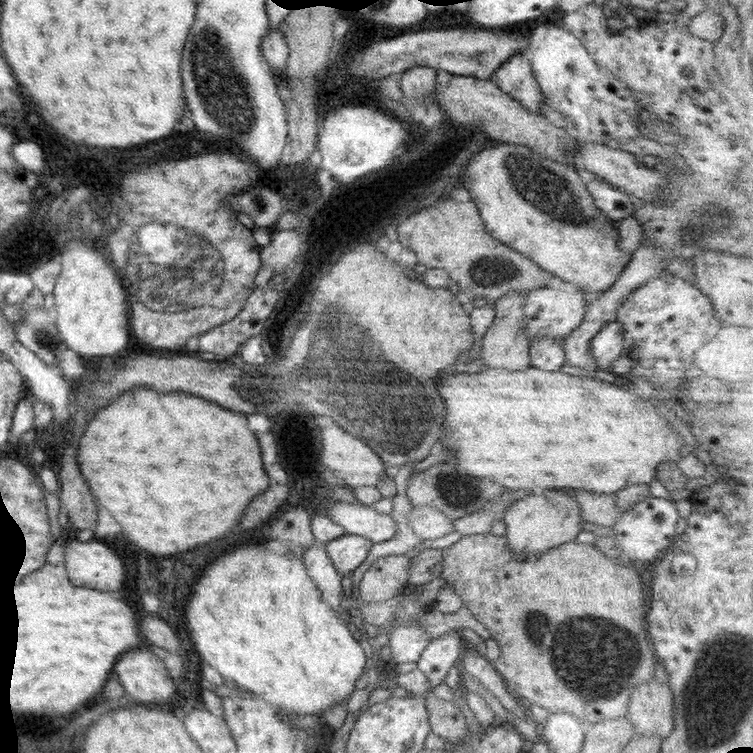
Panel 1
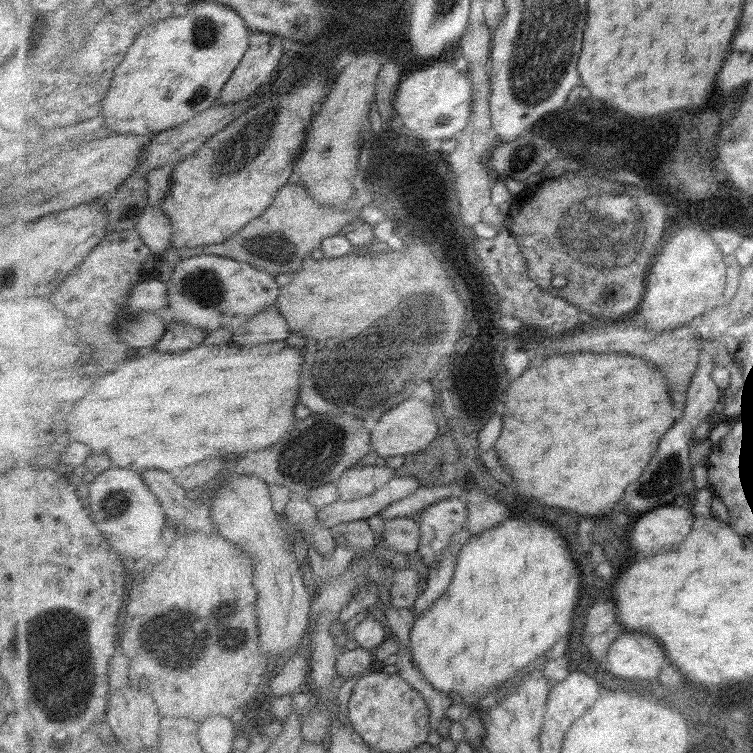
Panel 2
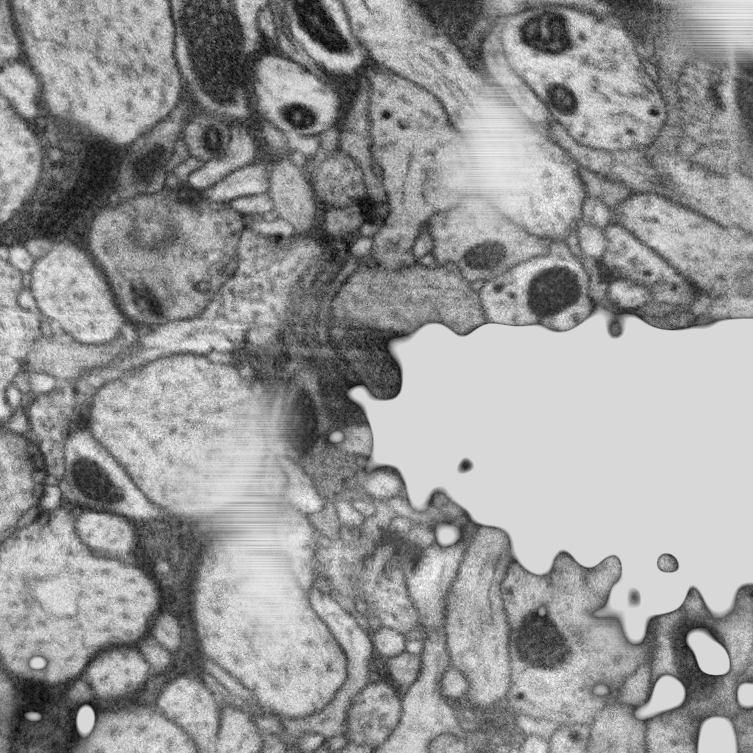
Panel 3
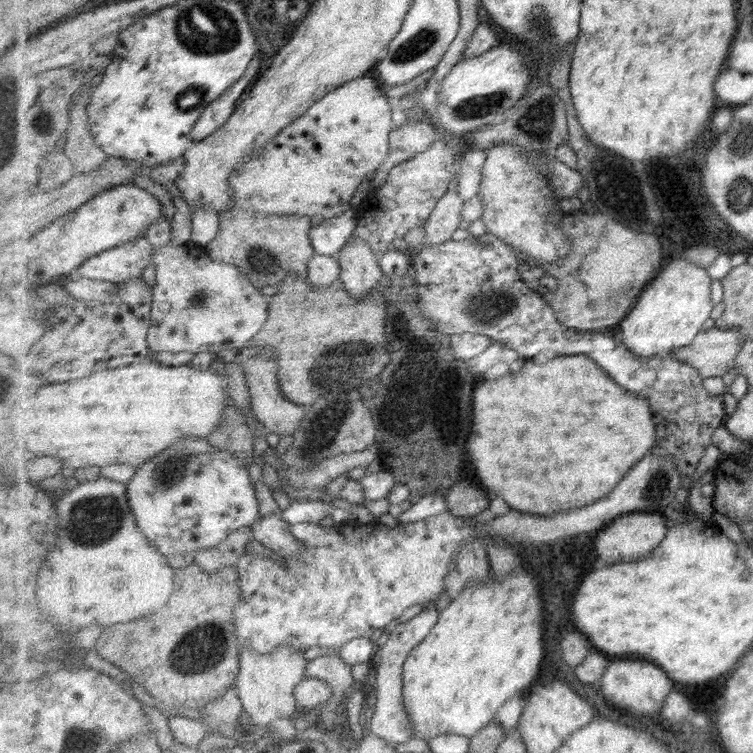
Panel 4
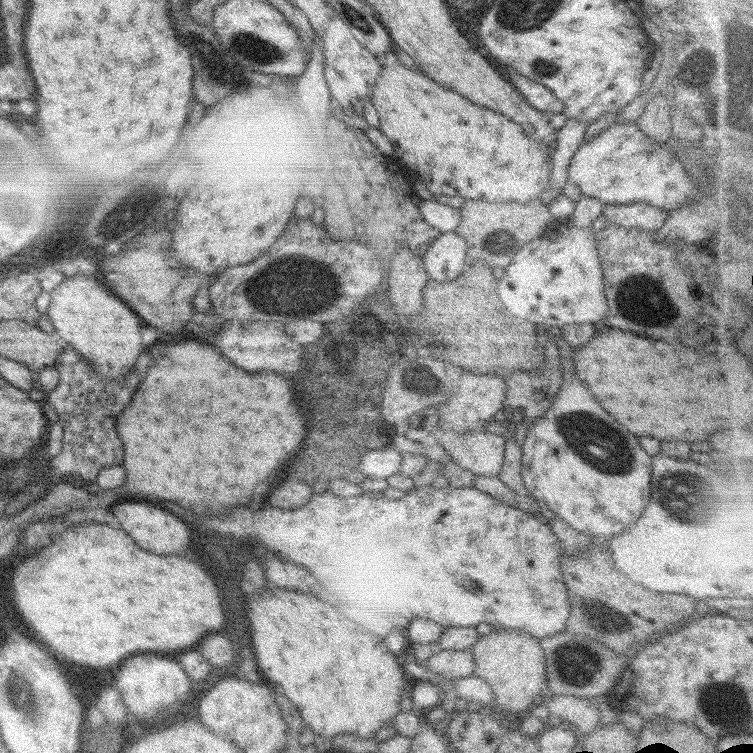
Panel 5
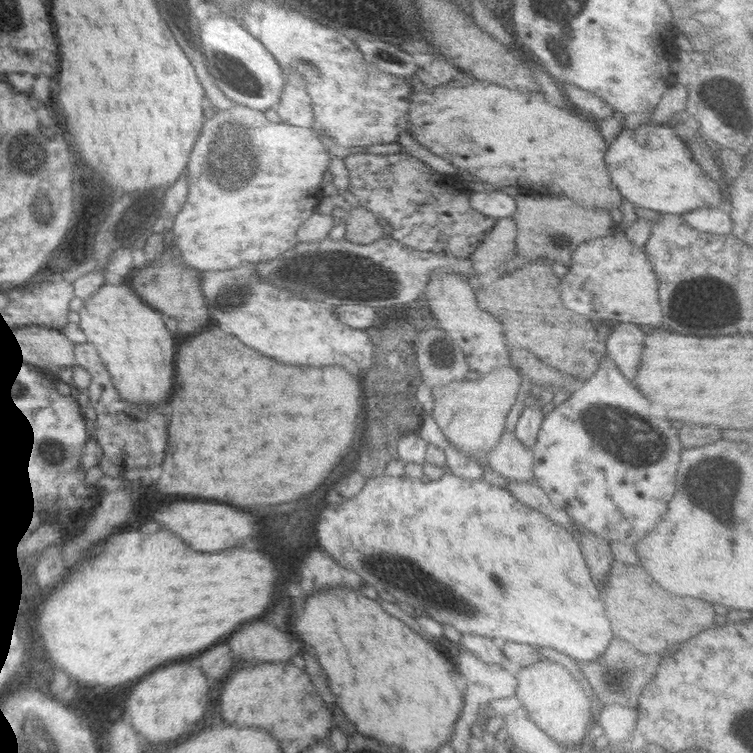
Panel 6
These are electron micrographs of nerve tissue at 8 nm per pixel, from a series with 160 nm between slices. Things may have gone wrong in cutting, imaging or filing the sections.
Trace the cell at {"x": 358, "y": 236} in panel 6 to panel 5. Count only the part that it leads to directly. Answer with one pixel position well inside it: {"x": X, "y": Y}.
{"x": 339, "y": 219}

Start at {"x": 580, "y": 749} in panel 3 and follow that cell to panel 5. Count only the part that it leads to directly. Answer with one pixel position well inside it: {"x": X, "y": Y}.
{"x": 610, "y": 748}

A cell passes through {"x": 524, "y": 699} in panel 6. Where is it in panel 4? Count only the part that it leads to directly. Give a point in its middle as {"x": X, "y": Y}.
{"x": 265, "y": 684}

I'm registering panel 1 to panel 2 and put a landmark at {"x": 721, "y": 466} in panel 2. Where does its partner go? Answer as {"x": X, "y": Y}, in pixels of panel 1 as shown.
{"x": 44, "y": 511}

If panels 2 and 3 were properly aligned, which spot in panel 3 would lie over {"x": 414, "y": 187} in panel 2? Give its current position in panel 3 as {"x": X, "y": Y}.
{"x": 338, "y": 187}

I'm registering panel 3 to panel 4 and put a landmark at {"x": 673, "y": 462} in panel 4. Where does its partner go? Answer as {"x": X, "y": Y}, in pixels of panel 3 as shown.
{"x": 79, "y": 462}

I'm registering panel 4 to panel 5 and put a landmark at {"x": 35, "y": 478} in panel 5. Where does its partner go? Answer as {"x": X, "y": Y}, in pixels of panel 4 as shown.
{"x": 734, "y": 490}

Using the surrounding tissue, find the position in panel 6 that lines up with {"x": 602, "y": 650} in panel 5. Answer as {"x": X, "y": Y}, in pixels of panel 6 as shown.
{"x": 634, "y": 665}

